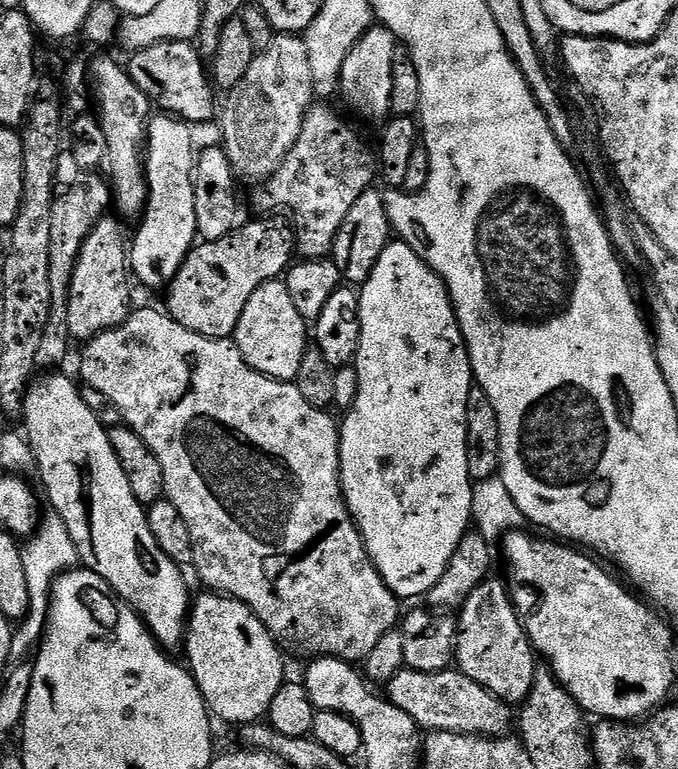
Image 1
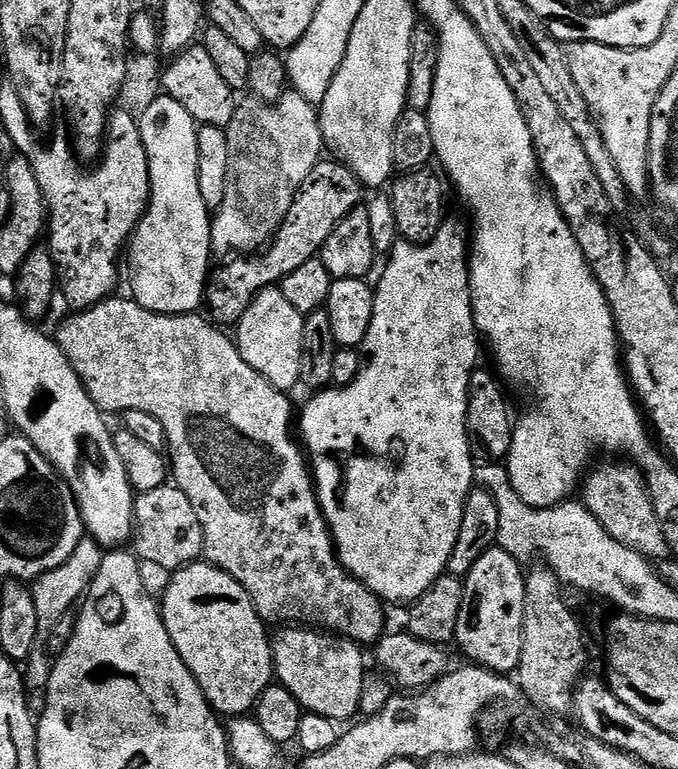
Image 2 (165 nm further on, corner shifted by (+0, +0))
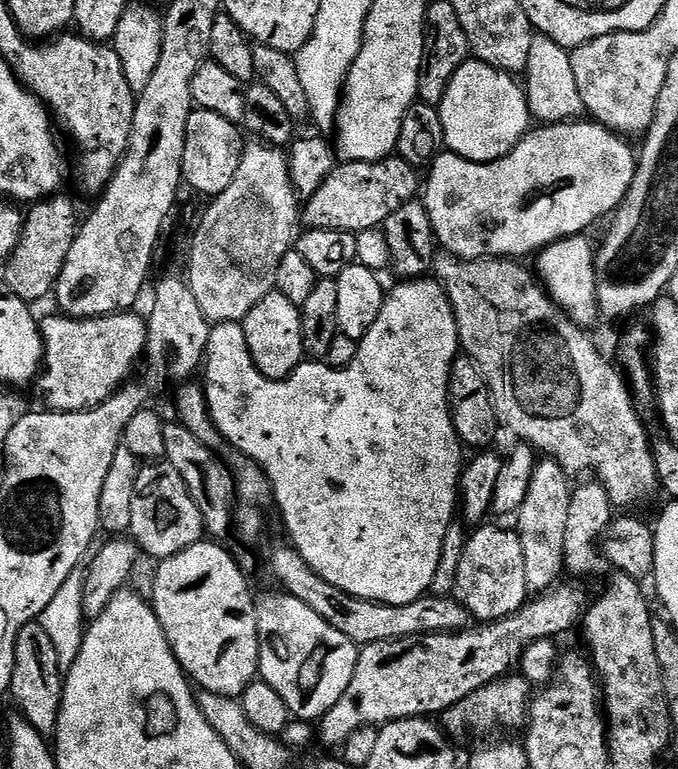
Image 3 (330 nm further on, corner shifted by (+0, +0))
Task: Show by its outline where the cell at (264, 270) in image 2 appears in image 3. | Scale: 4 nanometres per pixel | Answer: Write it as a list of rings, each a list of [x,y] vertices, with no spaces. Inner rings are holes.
[[[389,158],[387,160],[375,160],[373,164],[370,162],[344,162],[332,169],[332,172],[326,178],[326,182],[322,182],[322,186],[318,186],[318,190],[314,190],[312,196],[307,197],[302,204],[302,224],[305,229],[320,229],[322,231],[343,234],[343,232],[352,232],[351,234],[359,234],[370,230],[371,228],[380,228],[390,218],[390,214],[394,214],[394,210],[402,210],[404,204],[413,203],[417,199],[418,193],[422,188],[422,180],[416,177],[417,169],[413,165],[401,158]]]

